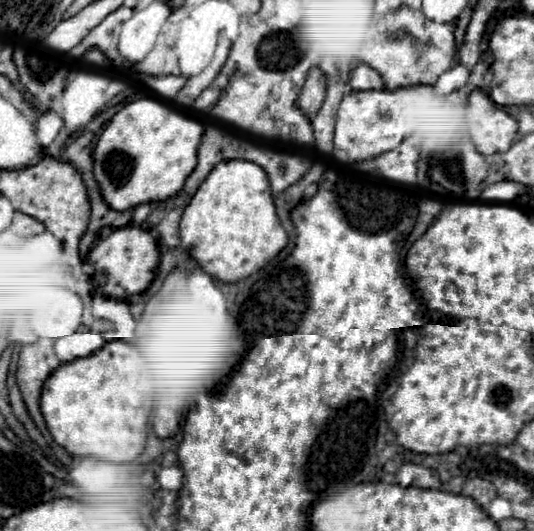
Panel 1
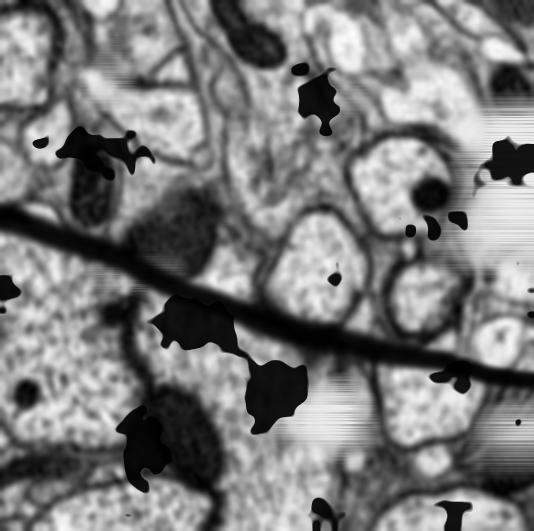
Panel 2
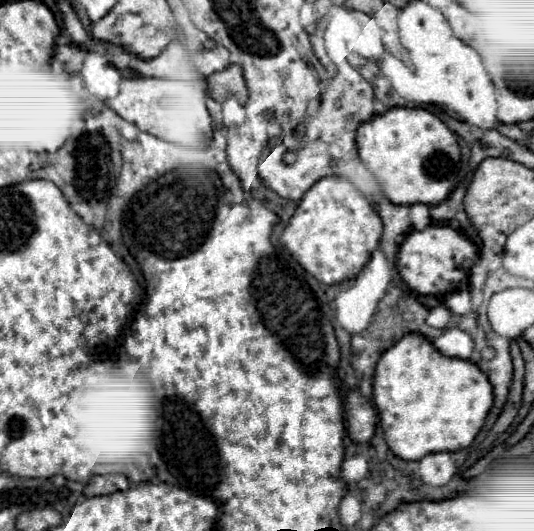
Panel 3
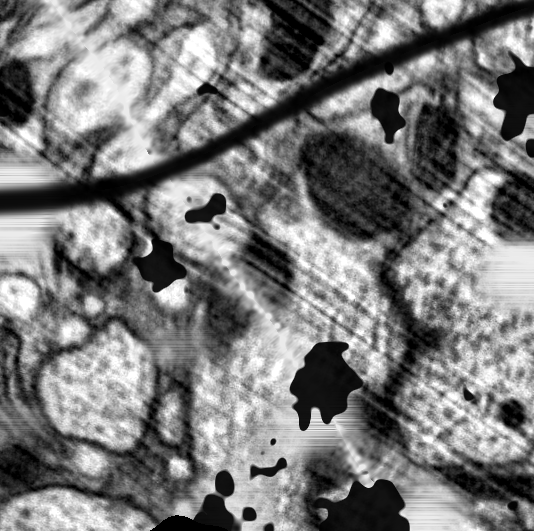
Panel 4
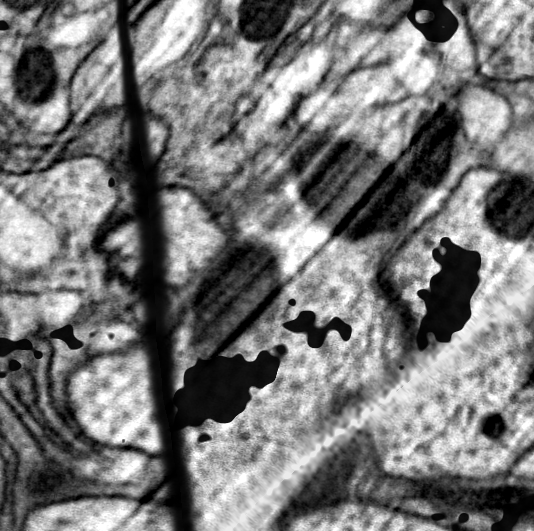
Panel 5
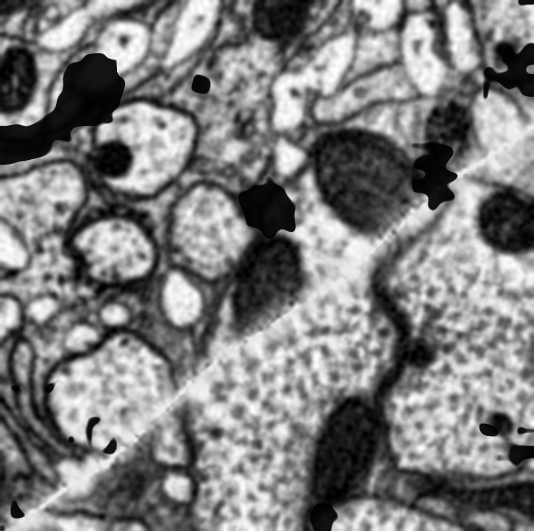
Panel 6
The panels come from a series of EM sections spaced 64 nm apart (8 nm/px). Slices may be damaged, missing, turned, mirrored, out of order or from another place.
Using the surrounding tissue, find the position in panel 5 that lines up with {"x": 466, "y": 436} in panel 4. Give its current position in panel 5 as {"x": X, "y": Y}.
{"x": 446, "y": 449}

